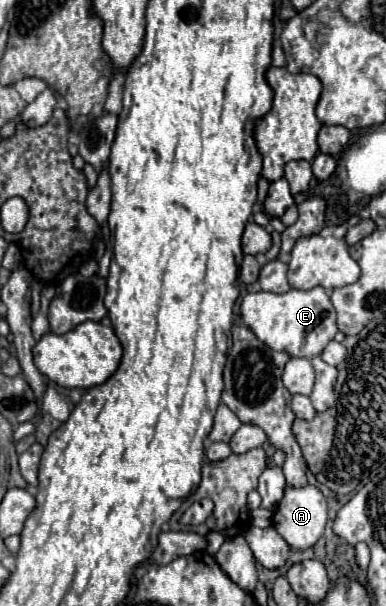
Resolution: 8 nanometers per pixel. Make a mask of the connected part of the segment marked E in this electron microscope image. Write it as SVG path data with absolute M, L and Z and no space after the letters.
M313 287L309 291L291 289L287 293L247 293L241 303L241 317L245 325L271 349L285 351L291 357L313 359L321 355L325 345L335 337L335 309L331 305L329 293L323 287Z

